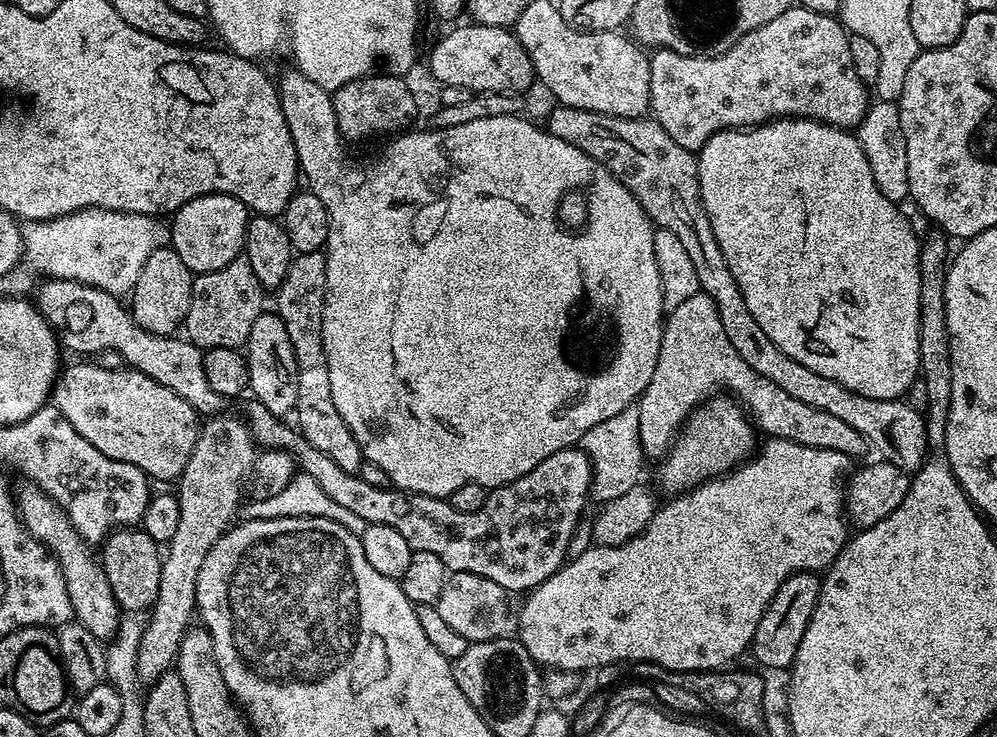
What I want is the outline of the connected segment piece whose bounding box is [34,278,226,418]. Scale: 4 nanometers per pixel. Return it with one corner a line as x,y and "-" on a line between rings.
48,278
43,282
45,284
34,295
34,303
55,331
57,341
67,351
69,348
72,352
95,354
114,350
127,367
135,368
154,378
154,382
174,390
174,394
186,398
201,417
211,418
225,411
225,397
219,396
210,387
210,382
206,382
204,352
197,344
187,338
176,340
175,335
159,336
142,330
131,311
120,305
121,297
111,296
106,290
73,280

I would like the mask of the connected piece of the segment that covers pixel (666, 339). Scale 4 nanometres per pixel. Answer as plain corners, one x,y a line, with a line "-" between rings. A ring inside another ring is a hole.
698,291
686,298
686,302
671,305
664,321
662,346
658,346
654,375
638,401
640,445
649,461
656,462
667,456
688,415
709,399
714,390
723,390
735,397
746,409
753,425
761,433
765,432
765,437
798,442
818,450
838,450
849,458
869,451
862,434
848,423
826,414
826,410
814,410
814,406
806,406
806,402
790,398
786,390
778,390
778,386
762,378
758,370
750,370
750,366
738,358
738,350
730,346
730,338
726,338
726,330
722,330
714,298

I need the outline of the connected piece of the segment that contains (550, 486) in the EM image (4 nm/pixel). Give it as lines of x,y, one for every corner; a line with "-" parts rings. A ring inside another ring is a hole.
254,398
243,401
244,412
242,419
252,432
252,438
261,449
273,448
282,450
292,455
303,475
314,478
318,486
322,486
325,494
330,494
334,502
338,502
345,510
352,511
362,522
369,524
381,524
391,526
410,542
413,552
430,550
430,554
442,558
442,562
448,567
449,573
465,572
466,574
478,574
482,578
490,578
490,582
498,582
504,591
509,594
527,594
533,588
546,582
550,574
554,574
566,562
567,546
571,535
578,526
581,517
585,515
584,507
590,504
592,491
592,464
588,461
583,447
573,446
558,450
558,454
550,454
546,462
534,466
530,474
522,474
509,484
503,484
500,488
493,488
486,498
486,506
482,510
474,510
474,514
458,514
454,506
450,506
447,499
438,496
427,496
417,492
401,492
399,488
370,486
355,472
347,472
340,469
330,457
322,454
315,446
310,446
306,438
291,423
285,422
281,417
270,414
262,402

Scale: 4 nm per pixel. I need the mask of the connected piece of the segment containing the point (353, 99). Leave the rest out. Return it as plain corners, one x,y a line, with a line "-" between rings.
373,74
363,76
357,80
351,80
335,89
331,93
332,109
334,118
338,122
338,130
345,141
368,140
371,136
384,136
389,134
400,134
413,127
412,119
416,116
416,96
412,93
412,88
407,84
404,76
390,76
387,74

